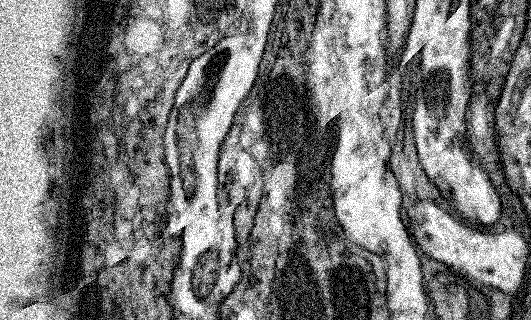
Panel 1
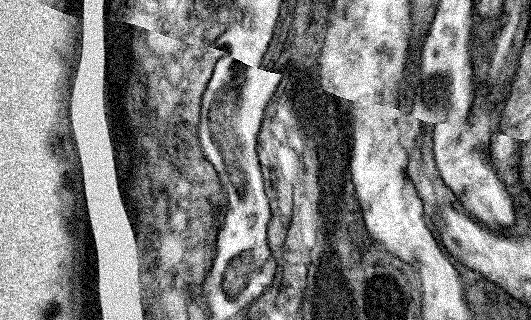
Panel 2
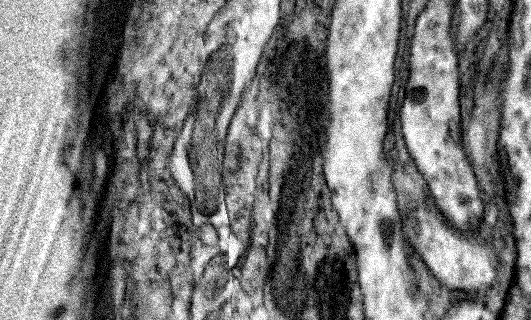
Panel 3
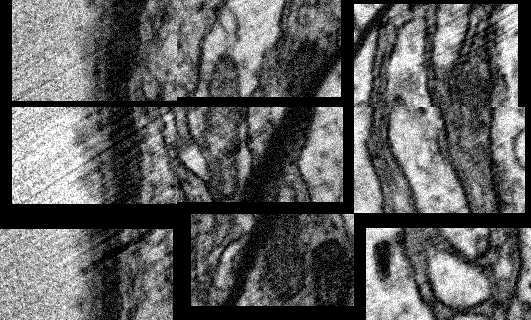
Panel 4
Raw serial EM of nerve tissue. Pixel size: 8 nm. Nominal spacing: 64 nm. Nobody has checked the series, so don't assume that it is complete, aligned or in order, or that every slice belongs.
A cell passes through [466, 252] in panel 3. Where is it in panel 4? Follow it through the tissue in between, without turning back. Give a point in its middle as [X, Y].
[459, 285]

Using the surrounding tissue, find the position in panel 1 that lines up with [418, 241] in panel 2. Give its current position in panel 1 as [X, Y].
[389, 232]

